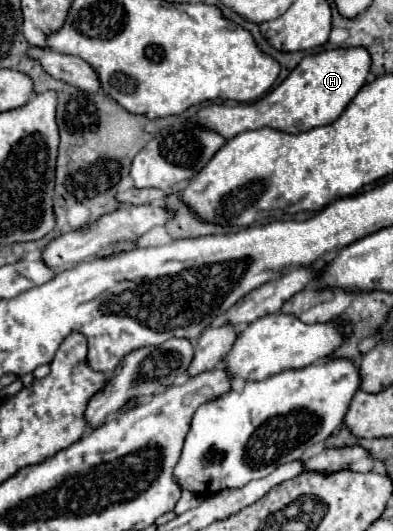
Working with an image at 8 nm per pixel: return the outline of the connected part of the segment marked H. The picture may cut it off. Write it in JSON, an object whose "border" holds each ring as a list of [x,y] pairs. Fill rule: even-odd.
{"border":[[[337,48],[337,50],[323,50],[317,54],[307,54],[295,66],[295,70],[267,96],[251,104],[237,104],[237,106],[219,106],[211,104],[197,112],[195,122],[197,126],[205,126],[221,134],[225,140],[259,128],[273,128],[289,134],[307,132],[317,126],[333,124],[347,104],[355,98],[359,88],[365,84],[365,76],[371,66],[371,56],[365,48]]]}

